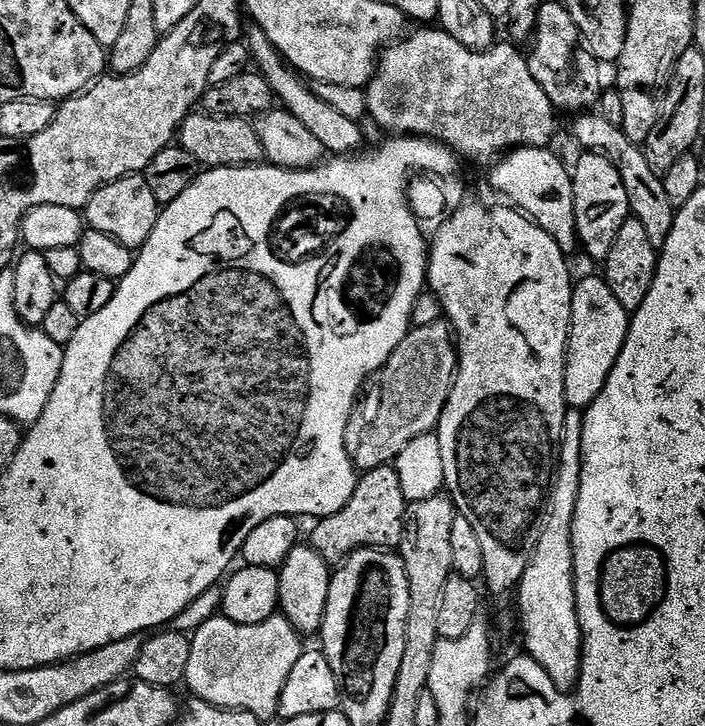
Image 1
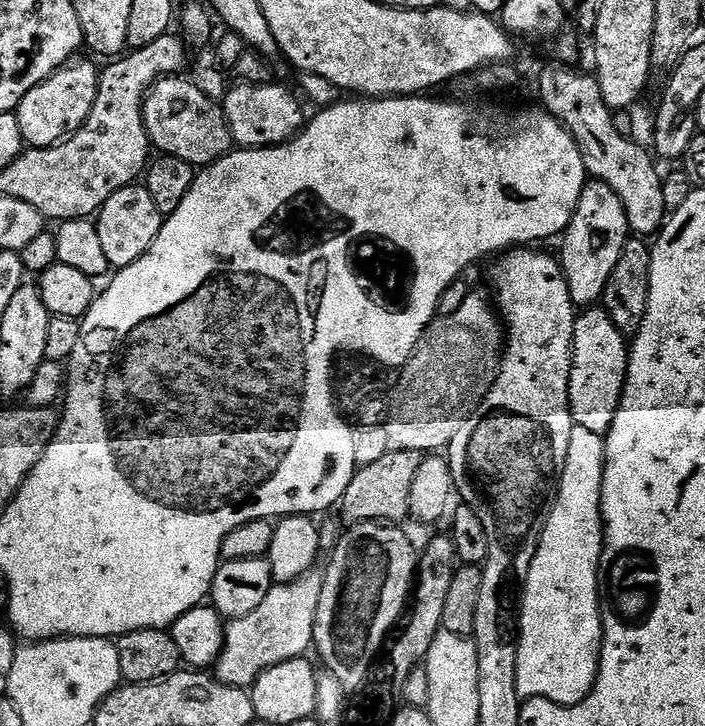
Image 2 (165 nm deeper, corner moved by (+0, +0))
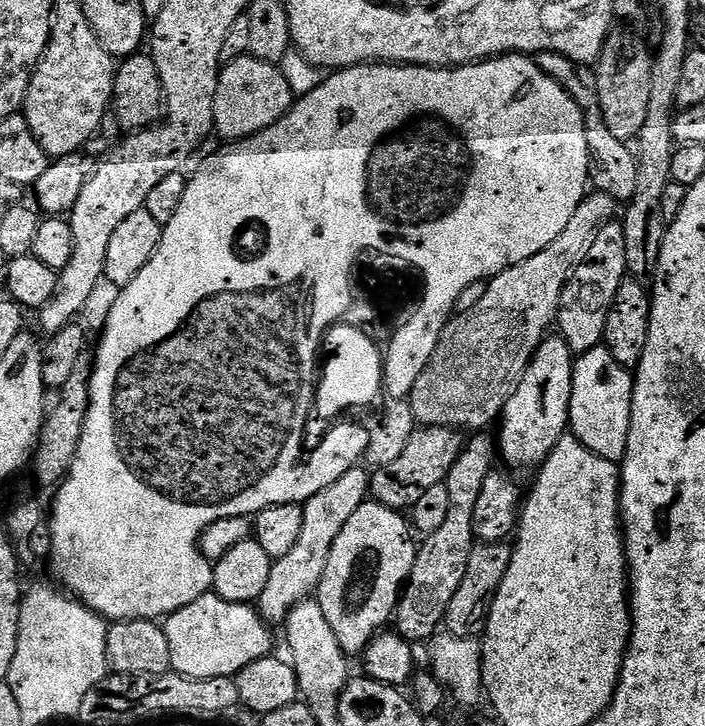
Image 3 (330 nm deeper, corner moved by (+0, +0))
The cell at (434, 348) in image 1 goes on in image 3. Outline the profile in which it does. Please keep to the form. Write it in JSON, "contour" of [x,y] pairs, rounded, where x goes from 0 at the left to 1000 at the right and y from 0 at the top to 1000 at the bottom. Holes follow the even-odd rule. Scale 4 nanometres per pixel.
{"contour":[[[835,263],[820,289],[814,289],[803,317],[774,344],[696,382],[688,408],[667,427],[647,430],[637,439],[604,510],[593,515],[593,526],[584,533],[582,555],[591,585],[687,592],[694,588],[691,584],[708,580],[756,488],[787,448],[803,388],[837,350],[848,317],[855,309],[870,307],[874,287],[877,292],[871,273]]]}

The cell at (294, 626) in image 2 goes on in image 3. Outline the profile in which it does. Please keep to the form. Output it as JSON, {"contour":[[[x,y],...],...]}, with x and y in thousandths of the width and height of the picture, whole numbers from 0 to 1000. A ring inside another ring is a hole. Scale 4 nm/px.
{"contour":[[[506,642],[491,647],[479,664],[468,664],[468,669],[445,680],[445,686],[431,690],[428,737],[423,740],[423,748],[411,758],[411,763],[387,775],[383,802],[377,802],[377,813],[366,828],[366,842],[376,857],[386,862],[401,861],[414,836],[438,825],[452,811],[454,798],[462,785],[462,769],[468,769],[468,752],[474,752],[474,741],[485,736],[485,725],[496,719],[502,702],[519,693],[523,683],[523,646]]]}

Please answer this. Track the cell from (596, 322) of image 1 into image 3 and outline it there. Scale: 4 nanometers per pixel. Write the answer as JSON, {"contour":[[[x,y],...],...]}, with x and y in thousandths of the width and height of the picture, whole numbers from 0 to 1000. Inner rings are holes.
{"contour":[[[852,477],[818,489],[811,503],[811,541],[809,543],[809,570],[806,581],[810,599],[831,614],[848,631],[860,631],[867,639],[878,640],[888,625],[891,599],[894,598],[894,570],[896,569],[896,525],[898,514],[871,499],[871,488],[865,488],[861,477]]]}

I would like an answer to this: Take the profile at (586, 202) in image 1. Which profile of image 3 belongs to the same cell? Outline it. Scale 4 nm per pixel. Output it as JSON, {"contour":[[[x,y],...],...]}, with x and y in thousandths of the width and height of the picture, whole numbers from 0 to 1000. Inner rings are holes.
{"contour":[[[879,306],[855,309],[848,317],[848,328],[843,328],[843,339],[837,339],[837,350],[826,364],[814,371],[811,382],[803,388],[797,399],[794,426],[789,428],[787,450],[791,453],[791,461],[800,467],[803,477],[809,477],[813,488],[827,488],[857,474],[860,438],[865,433],[865,421],[871,421],[871,405],[877,405],[877,394],[882,394],[889,380],[885,310]]]}

